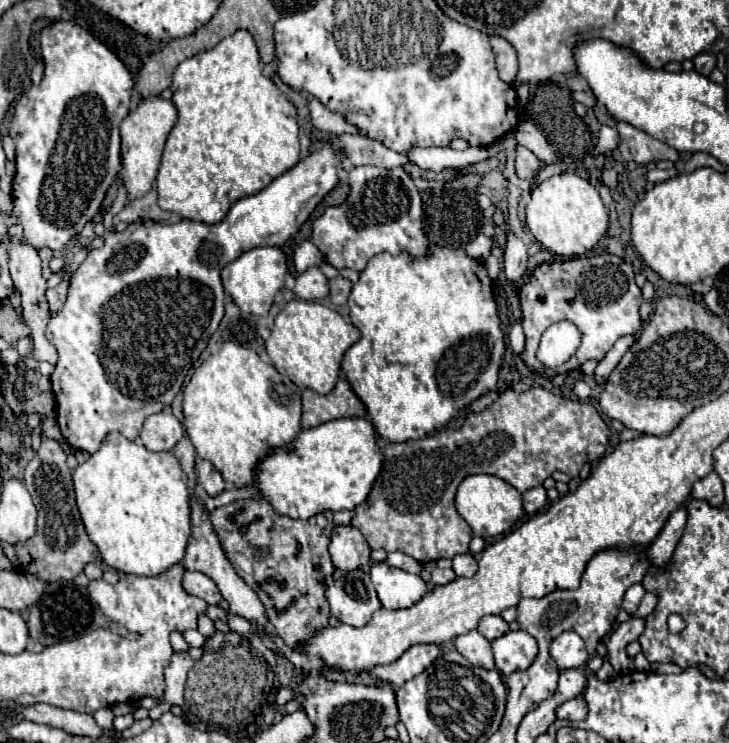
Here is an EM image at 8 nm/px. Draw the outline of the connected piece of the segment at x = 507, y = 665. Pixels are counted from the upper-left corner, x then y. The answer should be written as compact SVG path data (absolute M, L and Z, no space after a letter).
M508 631L492 643L496 669L502 675L510 675L514 671L524 671L538 655L536 639L526 631Z

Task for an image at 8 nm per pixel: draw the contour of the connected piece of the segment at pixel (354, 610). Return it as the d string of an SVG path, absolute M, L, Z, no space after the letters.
M362 569L350 571L346 577L334 581L326 591L326 599L332 615L352 627L364 627L370 615L382 607L370 575Z

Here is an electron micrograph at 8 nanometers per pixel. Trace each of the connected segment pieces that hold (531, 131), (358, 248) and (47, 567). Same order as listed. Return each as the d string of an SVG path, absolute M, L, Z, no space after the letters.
M529 120L520 122L516 129L515 135L519 145L522 145L531 150L547 165L559 163L560 160L550 148L545 136L532 121Z
M354 167L350 171L350 187L352 191L342 205L328 207L324 215L314 221L312 243L324 253L330 265L336 269L348 267L362 271L368 259L382 251L392 255L408 253L414 259L432 255L432 243L424 231L422 197L402 167Z
M42 437L42 445L36 451L36 457L28 461L24 469L24 483L38 509L38 531L26 543L16 543L16 551L20 557L18 569L24 573L36 573L48 583L60 579L72 581L84 571L86 563L96 561L98 551L88 539L80 521L72 487L72 471L66 465L66 453L58 441Z

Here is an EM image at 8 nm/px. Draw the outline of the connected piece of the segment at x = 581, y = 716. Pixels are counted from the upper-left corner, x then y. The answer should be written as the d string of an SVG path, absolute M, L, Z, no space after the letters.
M582 695L562 703L562 707L558 707L556 711L558 719L568 719L568 721L584 721L586 715L588 715L588 705L584 701Z

